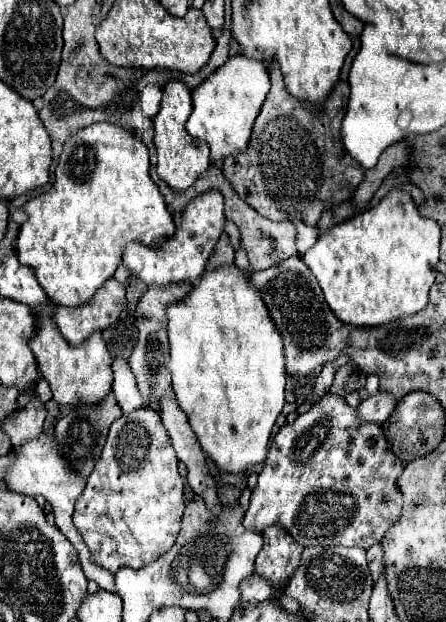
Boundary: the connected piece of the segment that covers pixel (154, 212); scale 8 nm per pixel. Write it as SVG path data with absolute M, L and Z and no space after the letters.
M95 122L77 130L63 144L55 182L43 196L35 196L23 206L27 222L21 224L17 238L17 258L29 266L49 300L61 306L79 306L93 298L95 290L115 274L123 246L139 240L147 246L159 246L175 232L175 222L165 206L165 200L149 176L149 150L127 128L109 122Z

